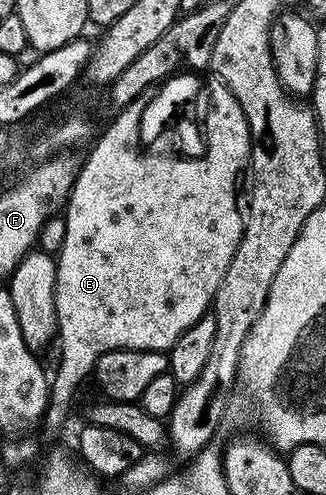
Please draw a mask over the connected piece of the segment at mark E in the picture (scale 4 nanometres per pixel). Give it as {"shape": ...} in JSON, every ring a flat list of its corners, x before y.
{"shape":[[212,82,209,98,213,101,210,113,211,130,211,152,207,153,207,159,203,163,182,163,174,164,175,159,157,159,152,162,145,162,143,155,135,152,136,138,139,136,139,113,141,110,138,102,133,102,126,109,120,110,119,115,107,127,107,132,94,140,95,148,87,155,87,160,82,160,79,168,79,175,75,178,75,184,71,190,71,195,67,199,65,208,65,218,67,228,65,229,65,241,57,253,55,264,55,300,57,301,57,321,59,322,59,334,57,336,57,348,63,356,59,359,59,372,53,375,53,382,50,384,50,406,48,406,41,420,41,435,47,441,55,440,61,433,63,425,71,415,71,398,75,395,75,390,79,387,79,382,83,378,90,376,95,370,95,363,105,353,110,351,162,351,170,352,171,346,181,337,189,325,193,325,203,315,212,310,215,294,225,277,225,269,229,269,229,261,233,261,233,253,237,253,237,245,243,236,243,225,245,222,244,212,239,211,239,199,235,196,235,186,239,183,239,174,244,174,251,158,251,130,247,124,245,113,233,97,233,93,222,83]]}

